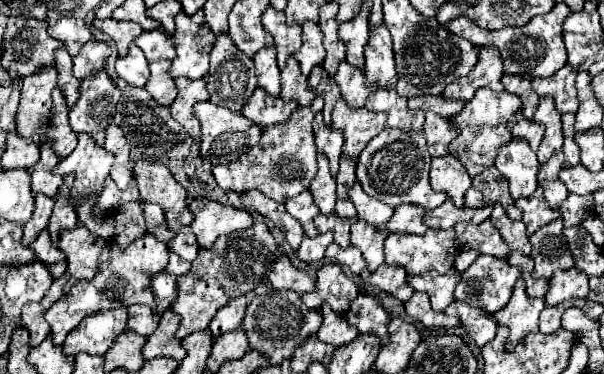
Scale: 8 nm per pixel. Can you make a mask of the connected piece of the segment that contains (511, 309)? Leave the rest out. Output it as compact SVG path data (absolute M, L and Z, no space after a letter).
M519 279L513 287L509 303L493 315L499 325L509 327L509 337L505 343L507 351L513 351L517 343L523 341L529 333L539 331L539 315L543 309L545 299L529 299L525 293L525 283Z

